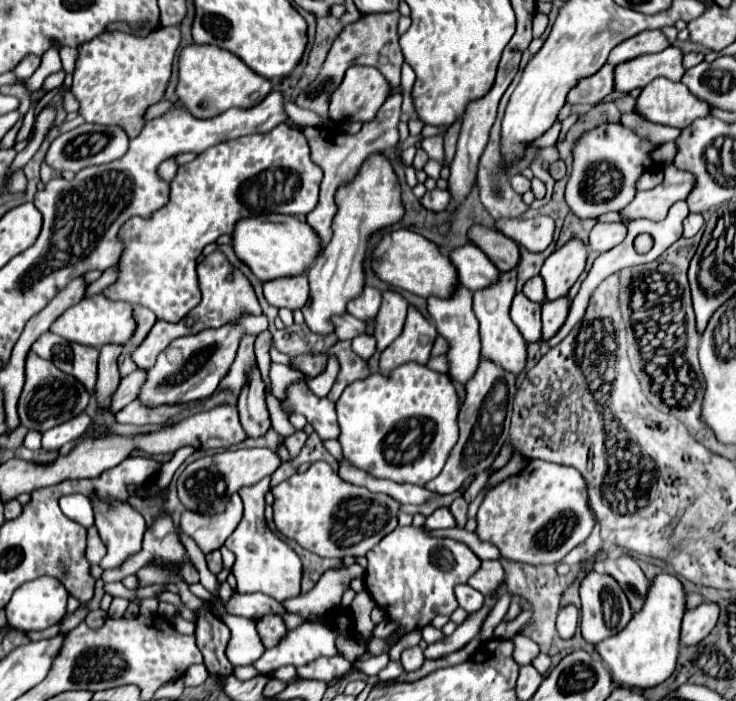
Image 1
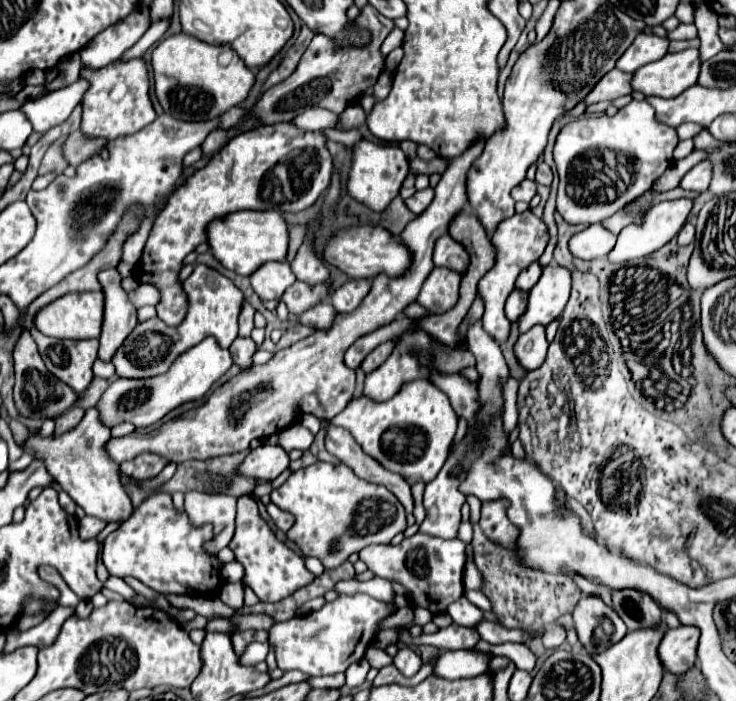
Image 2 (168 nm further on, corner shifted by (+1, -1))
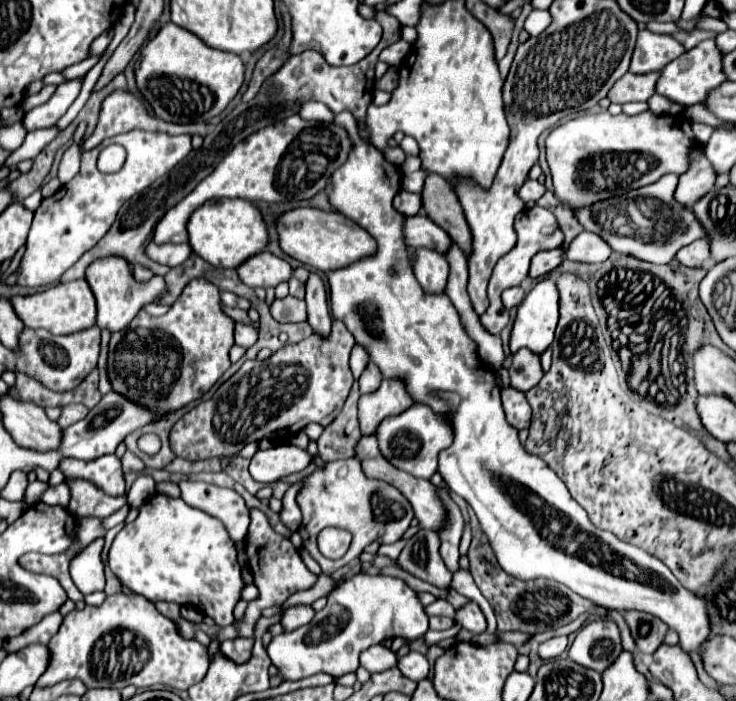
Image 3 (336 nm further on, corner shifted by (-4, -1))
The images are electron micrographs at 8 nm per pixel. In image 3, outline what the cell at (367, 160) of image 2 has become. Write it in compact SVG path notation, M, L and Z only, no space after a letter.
M349 112L337 114L335 122L339 122L339 126L347 130L353 146L347 162L339 166L331 176L333 192L329 194L329 200L341 214L363 226L377 240L379 250L375 256L355 266L329 272L331 314L333 318L345 322L351 334L355 334L357 344L363 344L367 348L371 362L379 366L385 378L405 380L407 392L413 396L413 400L427 402L429 406L433 406L433 410L443 414L449 410L449 404L431 396L431 392L449 390L461 396L461 404L453 414L455 438L453 444L443 450L443 454L439 454L439 474L447 482L449 490L465 498L465 502L475 510L501 568L519 580L547 578L561 582L599 606L649 612L657 618L663 618L663 622L679 634L679 644L685 652L701 652L703 644L713 636L705 598L681 586L673 572L659 558L651 556L645 550L639 550L629 542L621 542L611 532L595 528L587 512L569 494L561 478L539 456L525 452L517 438L517 430L505 418L505 410L501 406L501 390L495 384L493 372L489 372L475 354L475 342L467 338L467 332L459 322L459 314L455 306L451 306L447 294L433 296L423 292L413 272L407 270L407 262L403 262L403 258L395 258L395 254L399 254L399 246L403 246L405 220L405 216L393 208L393 198L401 190L401 168L389 162L381 150L377 150L371 142L359 136L357 122Z

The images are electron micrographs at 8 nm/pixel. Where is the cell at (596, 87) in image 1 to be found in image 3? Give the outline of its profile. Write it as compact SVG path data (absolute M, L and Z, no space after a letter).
M627 72L623 78L619 78L613 84L607 98L615 104L641 102L641 100L645 102L655 94L657 78L659 78L659 72L649 72L649 74L631 74L631 72Z

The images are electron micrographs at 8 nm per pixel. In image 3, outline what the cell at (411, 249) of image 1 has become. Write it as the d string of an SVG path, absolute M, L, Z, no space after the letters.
M297 208L283 214L277 226L279 226L279 240L283 252L323 272L347 268L377 252L375 238L371 238L371 234L367 234L367 230L355 224L353 220L343 218L343 214L323 212L315 208Z

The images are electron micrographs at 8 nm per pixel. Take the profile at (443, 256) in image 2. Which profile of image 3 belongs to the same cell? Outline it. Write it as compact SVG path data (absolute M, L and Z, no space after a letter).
M417 214L405 220L405 242L415 248L429 248L437 250L439 254L447 254L451 248L451 238L449 234L439 228L435 222L431 222L425 214Z

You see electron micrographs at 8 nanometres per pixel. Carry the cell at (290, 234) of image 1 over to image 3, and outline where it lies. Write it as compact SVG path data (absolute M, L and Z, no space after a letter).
M247 200L205 202L205 206L191 214L187 232L193 252L219 268L241 266L251 256L263 252L269 244L269 228L263 220L263 214L255 204Z

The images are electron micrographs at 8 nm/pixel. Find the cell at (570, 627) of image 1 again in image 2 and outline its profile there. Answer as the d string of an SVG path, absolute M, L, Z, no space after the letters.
M560 626L548 630L548 632L542 636L542 644L544 644L544 648L548 648L548 650L558 648L564 640L566 640L566 632L564 632L564 628L560 628Z

